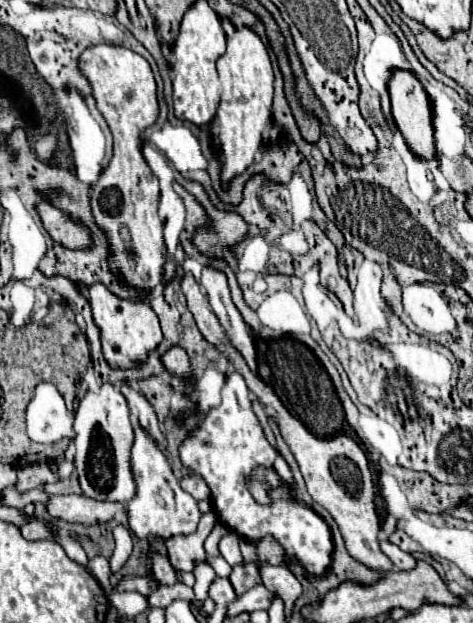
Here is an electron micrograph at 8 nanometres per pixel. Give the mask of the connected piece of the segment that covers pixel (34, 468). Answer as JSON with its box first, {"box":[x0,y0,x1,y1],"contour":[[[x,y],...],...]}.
{"box":[17,463,59,491],"contour":[[[37,463],[37,465],[29,465],[29,467],[19,467],[19,479],[17,479],[17,489],[19,491],[29,491],[33,487],[45,485],[45,483],[57,483],[59,477],[53,475],[53,471],[49,469],[47,463]]]}

